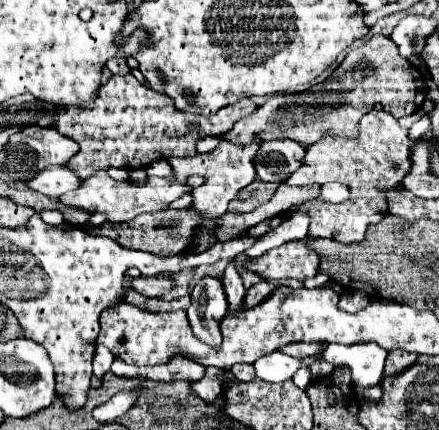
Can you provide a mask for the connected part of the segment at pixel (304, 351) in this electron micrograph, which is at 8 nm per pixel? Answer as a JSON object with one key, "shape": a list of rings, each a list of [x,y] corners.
{"shape":[[[293,343],[293,345],[285,345],[281,351],[291,355],[291,357],[297,357],[297,359],[303,359],[303,357],[309,357],[309,355],[315,355],[319,351],[319,343]]]}

